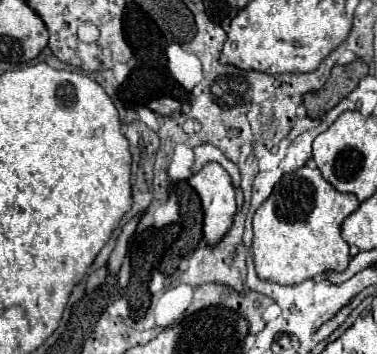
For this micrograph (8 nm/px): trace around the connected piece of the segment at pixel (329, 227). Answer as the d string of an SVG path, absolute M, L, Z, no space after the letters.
M308 165L284 175L276 185L272 195L254 213L254 243L252 255L256 273L260 279L270 279L280 285L296 285L308 277L316 277L328 271L344 271L350 261L350 245L340 235L342 221L356 211L360 201L352 193L336 191L320 173L320 169L310 169Z

